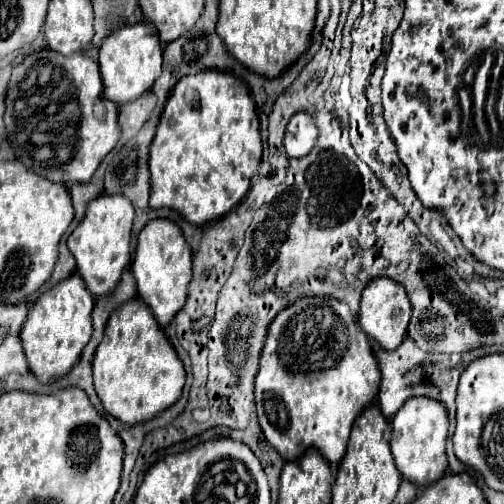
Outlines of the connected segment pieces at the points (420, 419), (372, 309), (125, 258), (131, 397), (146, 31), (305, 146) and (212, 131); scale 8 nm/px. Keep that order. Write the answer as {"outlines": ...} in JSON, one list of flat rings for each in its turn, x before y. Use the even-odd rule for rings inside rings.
{"outlines":[[[410,398,392,418,392,454,400,474,416,484,430,486,440,480,448,468,446,460,446,438,448,438,448,414,446,406,434,398]],[[374,278,364,288,360,310,358,310,358,324,362,326,366,336,374,338,384,350,396,350,396,346,400,346,400,342,408,334,410,314,412,314,412,306,406,290,390,278]],[[102,194,88,204,86,218,76,226,68,238,68,248,76,258,76,270,84,278,92,296,112,294,116,290,124,268,130,264,130,234,134,222,134,206,128,198]],[[142,300,126,302,110,316,104,338,94,354,92,370,94,388,104,410,126,426,142,424,162,414,182,396,186,382,182,360]],[[138,22,124,24,112,30,112,34,100,44,98,66,104,80,104,96,108,100,116,104,126,104,140,98,162,74,162,42,158,38,156,26,152,26,150,22]],[[296,112,286,128,284,146,290,158,302,158,306,156,318,138,318,126,312,114,308,112]],[[220,70,182,78,166,102,150,146,150,206,172,208,196,226,214,222,246,196,260,158,260,120,248,86]]]}

